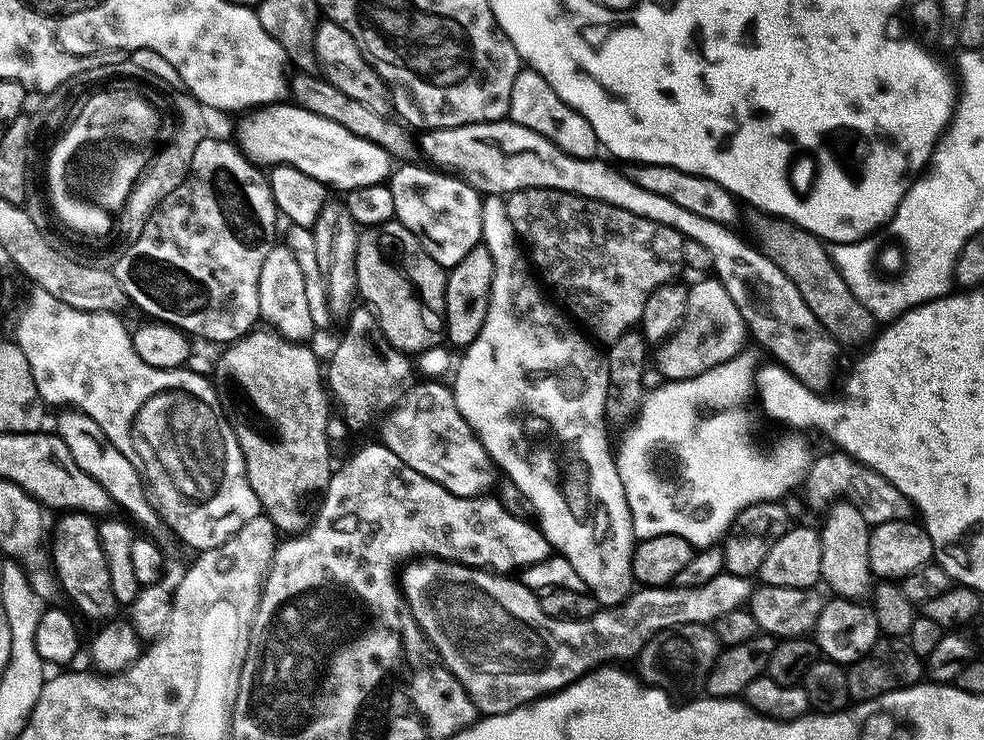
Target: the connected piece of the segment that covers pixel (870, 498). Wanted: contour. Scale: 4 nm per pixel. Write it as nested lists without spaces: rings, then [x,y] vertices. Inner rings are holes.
[[[831,450],[825,456],[817,455],[808,467],[808,473],[802,481],[802,500],[810,509],[828,510],[837,502],[851,498],[859,508],[862,518],[870,526],[890,522],[891,520],[907,520],[913,515],[914,509],[902,493],[888,480],[878,473],[857,463],[852,457],[839,450]]]

